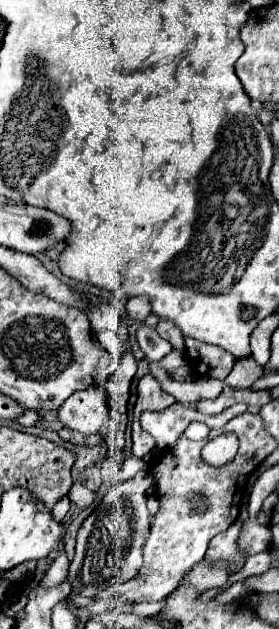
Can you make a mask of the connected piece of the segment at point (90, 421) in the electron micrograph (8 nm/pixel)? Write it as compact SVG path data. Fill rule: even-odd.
M93 385L91 389L73 393L59 409L59 421L83 435L97 435L107 421L107 401L103 387Z

